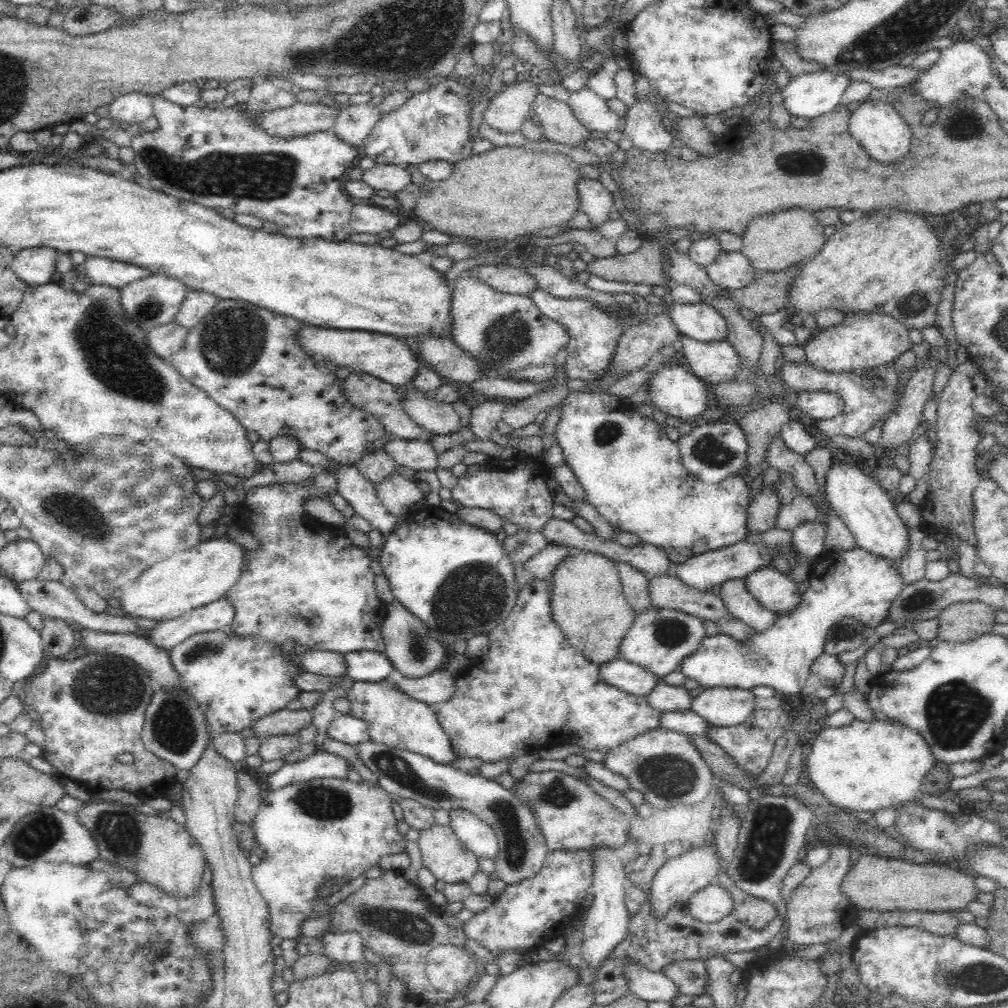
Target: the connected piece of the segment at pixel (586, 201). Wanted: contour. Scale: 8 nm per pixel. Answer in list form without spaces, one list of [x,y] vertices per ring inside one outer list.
[[[589,177],[580,178],[577,186],[579,210],[589,219],[589,230],[610,220],[610,212],[617,208],[617,196],[608,191],[600,181]]]

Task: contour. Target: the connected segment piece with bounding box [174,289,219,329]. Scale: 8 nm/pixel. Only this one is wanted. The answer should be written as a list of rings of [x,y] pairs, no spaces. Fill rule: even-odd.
[[[189,289],[186,299],[180,304],[178,314],[174,316],[174,321],[191,329],[218,304],[218,300],[219,298],[212,293]]]

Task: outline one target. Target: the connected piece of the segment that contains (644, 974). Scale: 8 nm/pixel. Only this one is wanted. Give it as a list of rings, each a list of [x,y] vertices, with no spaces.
[[[629,961],[625,967],[628,980],[628,992],[648,1002],[661,1001],[672,1004],[680,991],[676,984],[663,972],[652,972]]]

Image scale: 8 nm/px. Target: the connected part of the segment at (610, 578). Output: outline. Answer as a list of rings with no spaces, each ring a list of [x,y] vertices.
[[[588,550],[564,558],[552,572],[552,618],[569,644],[594,664],[618,658],[620,642],[635,621],[613,560]]]

